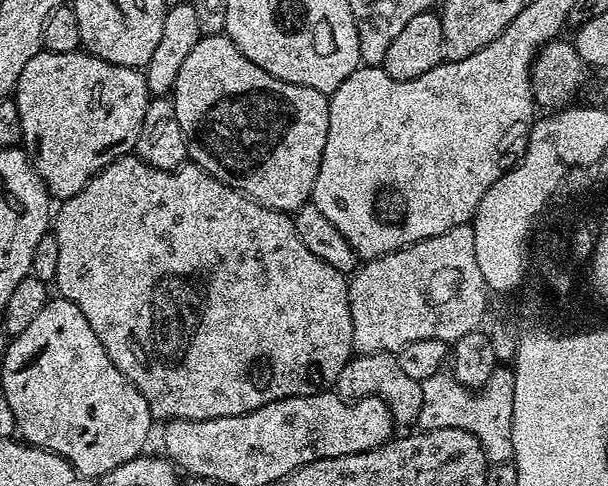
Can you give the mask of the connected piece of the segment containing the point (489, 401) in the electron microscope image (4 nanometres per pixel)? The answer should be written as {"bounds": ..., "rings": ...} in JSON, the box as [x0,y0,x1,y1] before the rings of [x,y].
{"bounds":[416,364,515,459],"rings":[[[498,364],[491,372],[487,384],[483,384],[480,388],[463,385],[449,372],[427,376],[427,380],[420,383],[423,408],[419,408],[416,425],[422,431],[458,426],[463,432],[471,432],[471,436],[479,440],[486,459],[512,459],[511,412],[515,408],[515,376],[508,365]]]}

